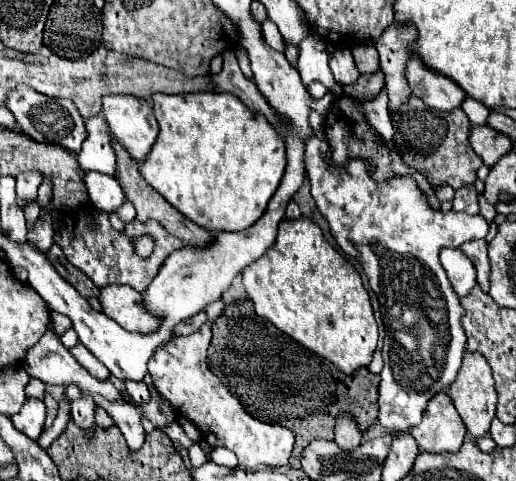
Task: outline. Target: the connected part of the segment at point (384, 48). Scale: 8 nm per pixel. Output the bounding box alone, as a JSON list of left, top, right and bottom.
[376,25,414,109]

